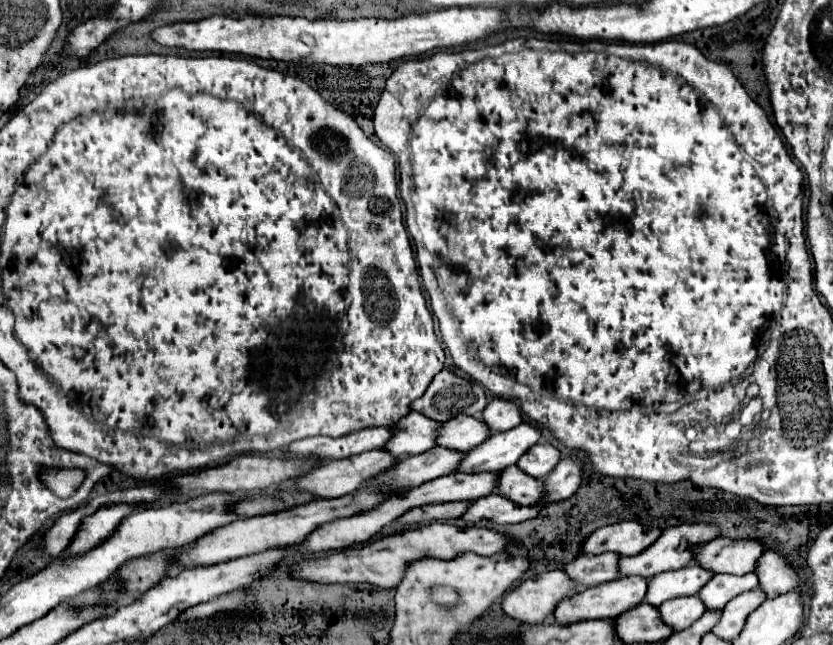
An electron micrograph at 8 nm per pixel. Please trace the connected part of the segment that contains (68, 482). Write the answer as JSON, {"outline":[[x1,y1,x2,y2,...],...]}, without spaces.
{"outline":[[50,470,50,474,42,474,42,480,60,498,66,498,78,488,78,482,82,482,82,470]]}

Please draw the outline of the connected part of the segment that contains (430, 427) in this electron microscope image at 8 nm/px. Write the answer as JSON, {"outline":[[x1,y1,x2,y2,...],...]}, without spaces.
{"outline":[[410,412,404,418,400,418,394,426,392,426,392,436,390,440,382,446,388,454,392,454,394,458,404,458,404,456,414,456,414,454,422,454,430,448,434,448,434,426,438,422,430,422,430,418,422,418,422,414,418,412]]}

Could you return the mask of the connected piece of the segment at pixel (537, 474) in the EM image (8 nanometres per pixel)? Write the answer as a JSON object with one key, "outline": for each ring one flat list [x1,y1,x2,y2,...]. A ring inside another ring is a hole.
{"outline":[[534,444,532,448,528,448,522,458,516,462,516,466,536,478,536,480,542,480,550,474,550,470,558,464,560,460,560,452,552,446,552,444]]}

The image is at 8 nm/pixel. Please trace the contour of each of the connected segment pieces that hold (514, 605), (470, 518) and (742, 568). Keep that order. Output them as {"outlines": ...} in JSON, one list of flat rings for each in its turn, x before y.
{"outlines":[[[542,572,524,580,518,588,510,590,502,600,502,610,520,622,538,624,552,616,554,606,574,594,574,584,566,578,566,572]],[[488,494,470,502,466,512,460,516,466,524,478,524,482,520,496,524,518,524,538,514,540,506,514,506,514,502,506,502,500,494]],[[714,538,702,546,694,546,694,562,714,574,744,576,754,570,754,560,764,552,764,546,754,540]]]}

